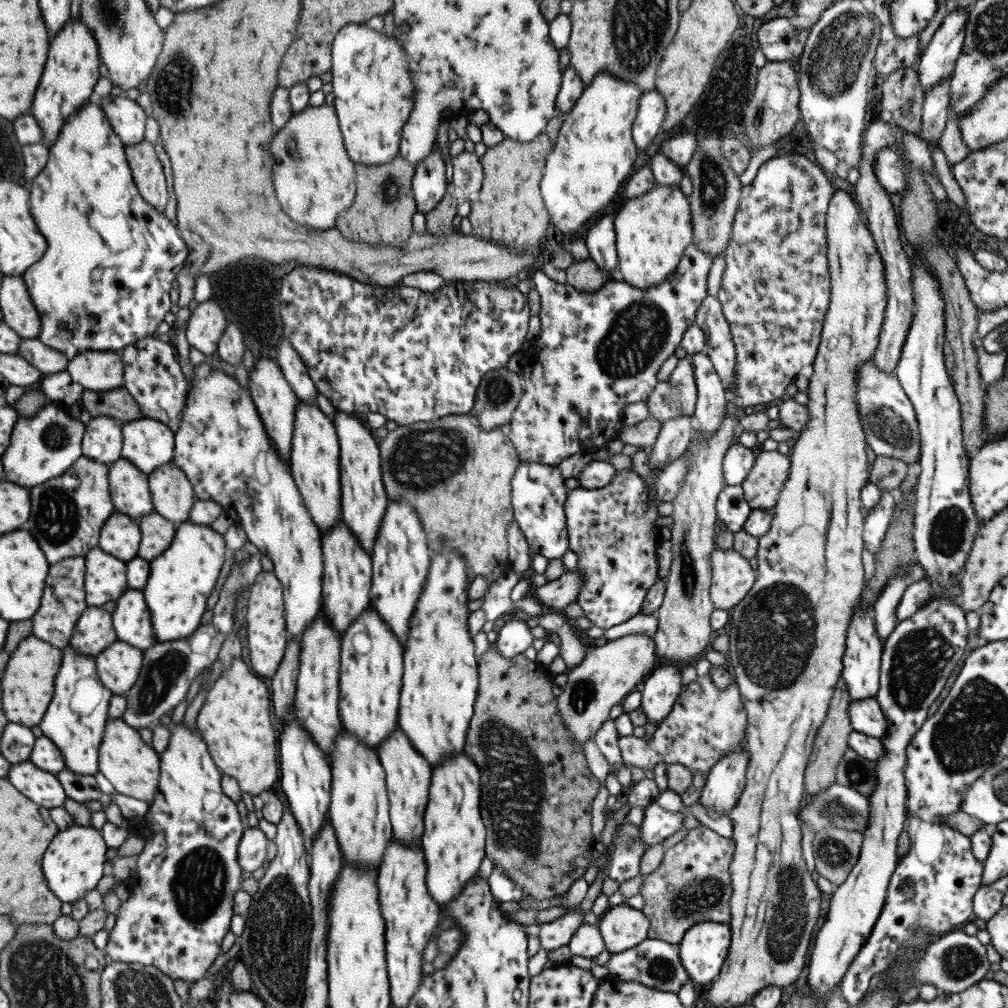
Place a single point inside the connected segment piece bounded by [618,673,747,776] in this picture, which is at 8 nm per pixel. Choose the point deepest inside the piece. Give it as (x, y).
(706, 723)

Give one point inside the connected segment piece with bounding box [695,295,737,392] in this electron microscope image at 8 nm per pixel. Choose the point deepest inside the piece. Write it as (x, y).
(720, 347)

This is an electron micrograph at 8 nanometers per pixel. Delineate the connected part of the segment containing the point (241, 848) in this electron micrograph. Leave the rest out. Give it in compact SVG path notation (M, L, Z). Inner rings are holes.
M249 826L244 829L238 843L238 864L246 872L254 872L262 867L266 856L269 840L258 826Z

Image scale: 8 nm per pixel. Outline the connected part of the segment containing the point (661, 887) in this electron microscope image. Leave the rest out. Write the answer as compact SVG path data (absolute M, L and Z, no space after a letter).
M702 825L690 829L676 845L668 848L661 864L645 875L640 894L644 898L641 911L648 917L649 938L663 940L673 945L683 941L683 934L692 925L700 922L724 923L731 919L730 899L732 894L729 864L735 844Z

